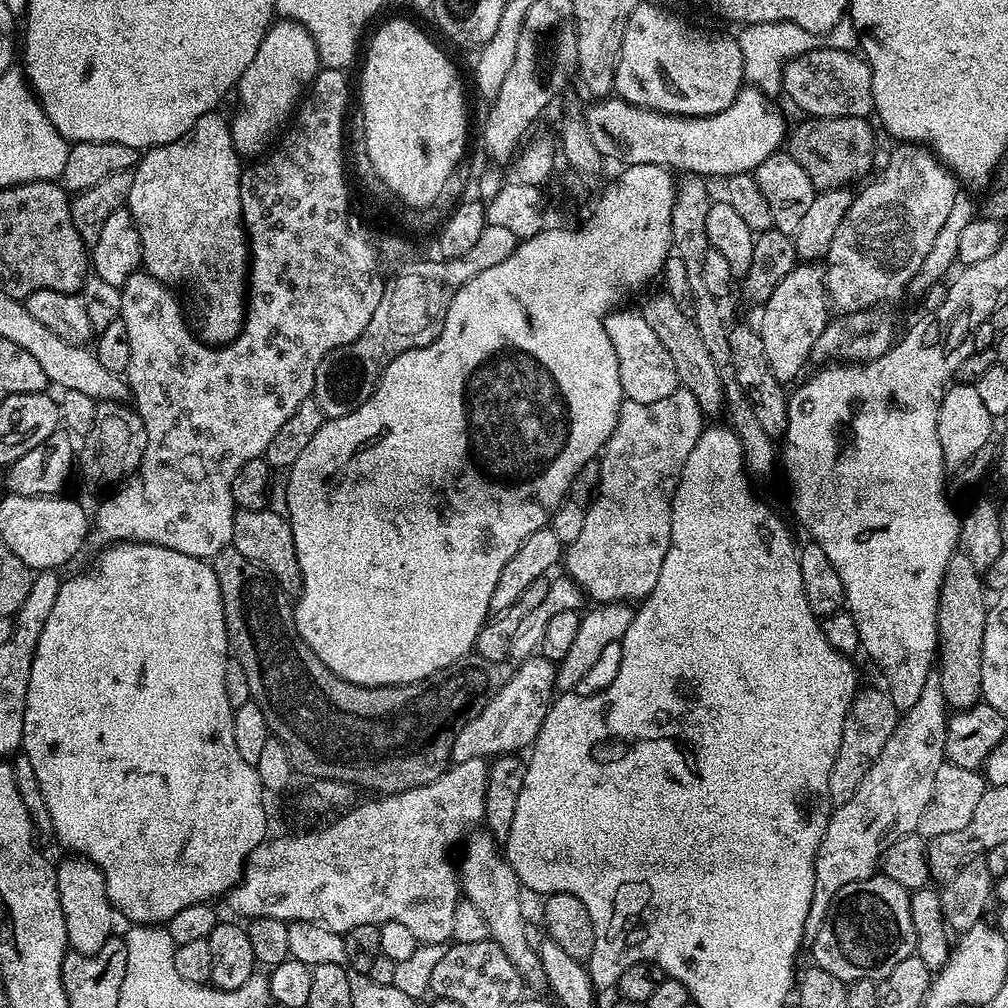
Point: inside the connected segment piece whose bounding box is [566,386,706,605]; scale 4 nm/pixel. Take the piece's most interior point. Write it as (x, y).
(617, 557)

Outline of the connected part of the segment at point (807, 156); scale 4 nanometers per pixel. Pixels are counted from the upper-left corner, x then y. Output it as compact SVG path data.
M847 116L846 118L804 118L796 129L791 129L786 140L786 151L792 155L794 162L806 170L807 177L817 190L825 188L848 188L855 180L863 181L872 168L872 159L876 156L876 136L872 133L869 121L863 116Z

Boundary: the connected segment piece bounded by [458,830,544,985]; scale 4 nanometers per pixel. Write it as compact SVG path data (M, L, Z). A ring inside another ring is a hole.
M476 830L467 837L463 845L464 857L458 860L460 891L463 899L478 908L488 927L488 935L506 952L507 958L514 964L518 974L529 985L544 980L544 970L540 953L530 946L525 939L524 908L520 905L522 885L516 872L508 865L508 857L498 849L498 841L487 830ZM465 847L465 848L464 848Z

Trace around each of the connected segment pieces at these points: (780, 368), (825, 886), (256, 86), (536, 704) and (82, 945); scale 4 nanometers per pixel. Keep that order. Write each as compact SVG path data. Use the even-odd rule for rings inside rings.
M793 270L778 282L778 287L774 294L763 305L764 313L760 316L758 331L762 338L762 347L766 349L766 362L770 362L770 370L774 378L782 385L791 385L791 380L799 381L801 379L800 371L804 368L804 363L808 364L811 351L814 350L814 344L822 330L830 321L830 308L828 303L828 294L824 290L824 277L819 271L817 272L800 272Z
M930 675L918 702L899 717L886 746L882 746L882 754L864 771L851 796L837 807L841 808L829 815L826 834L816 851L816 881L810 914L806 914L805 941L811 942L822 930L824 916L842 886L877 875L884 851L894 846L898 838L916 832L922 810L926 810L934 790L934 774L938 774L938 766L946 763L944 747L949 717L939 675Z
M280 18L269 27L262 38L262 46L258 46L258 54L254 54L254 62L250 62L250 66L246 66L246 74L242 74L238 85L240 109L237 110L236 117L231 117L230 120L234 146L241 157L259 157L273 143L272 135L276 131L279 133L289 123L294 109L301 103L306 89L315 80L316 74L321 67L320 55L316 49L314 38L302 25L296 23L295 20Z
M539 654L527 656L525 660L519 661L515 665L510 682L506 682L506 686L502 686L502 690L493 692L488 703L477 712L474 718L470 718L470 722L466 722L466 726L462 726L462 730L458 730L457 737L454 738L452 760L461 764L470 758L488 760L505 754L519 753L521 751L519 748L527 749L536 739L538 730L542 726L554 699L554 693L557 691L557 667L557 661L547 660L545 656Z
M72 854L67 858L69 860L55 865L58 898L62 902L62 918L66 918L66 938L71 951L89 956L102 950L102 946L106 946L106 942L113 939L114 909L108 900L104 875L99 868L79 854Z

